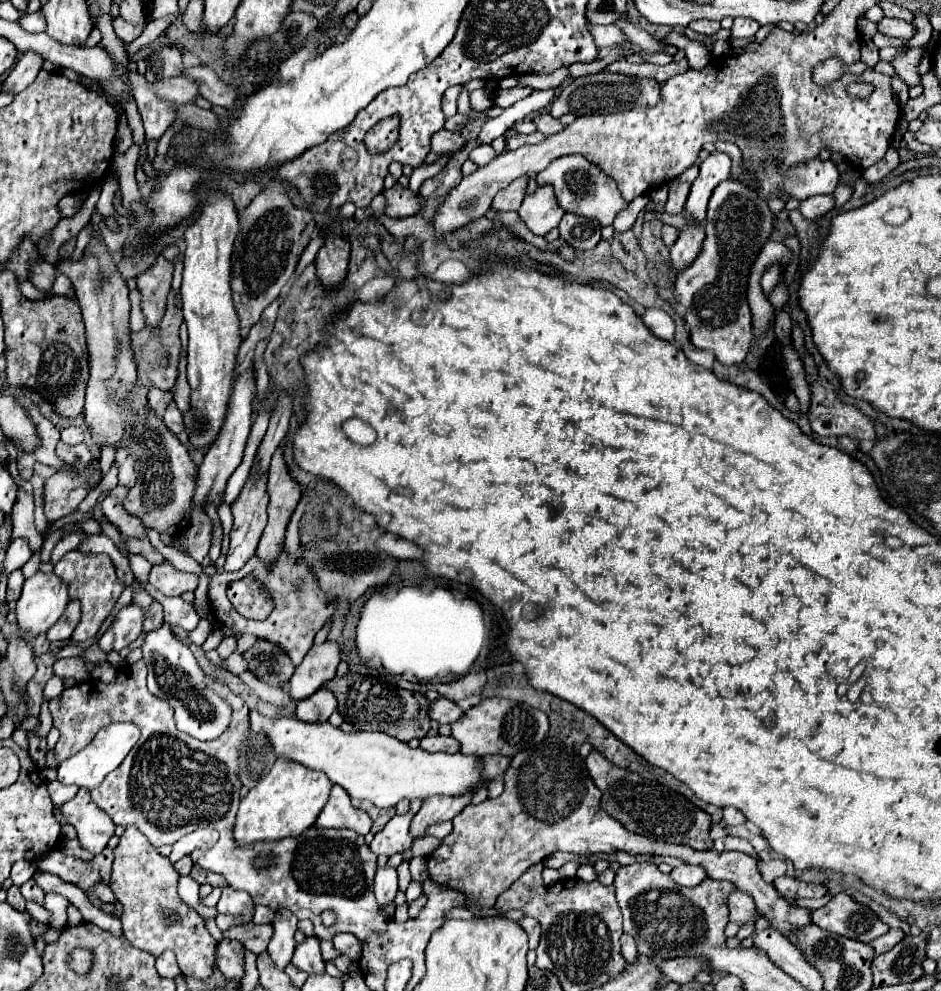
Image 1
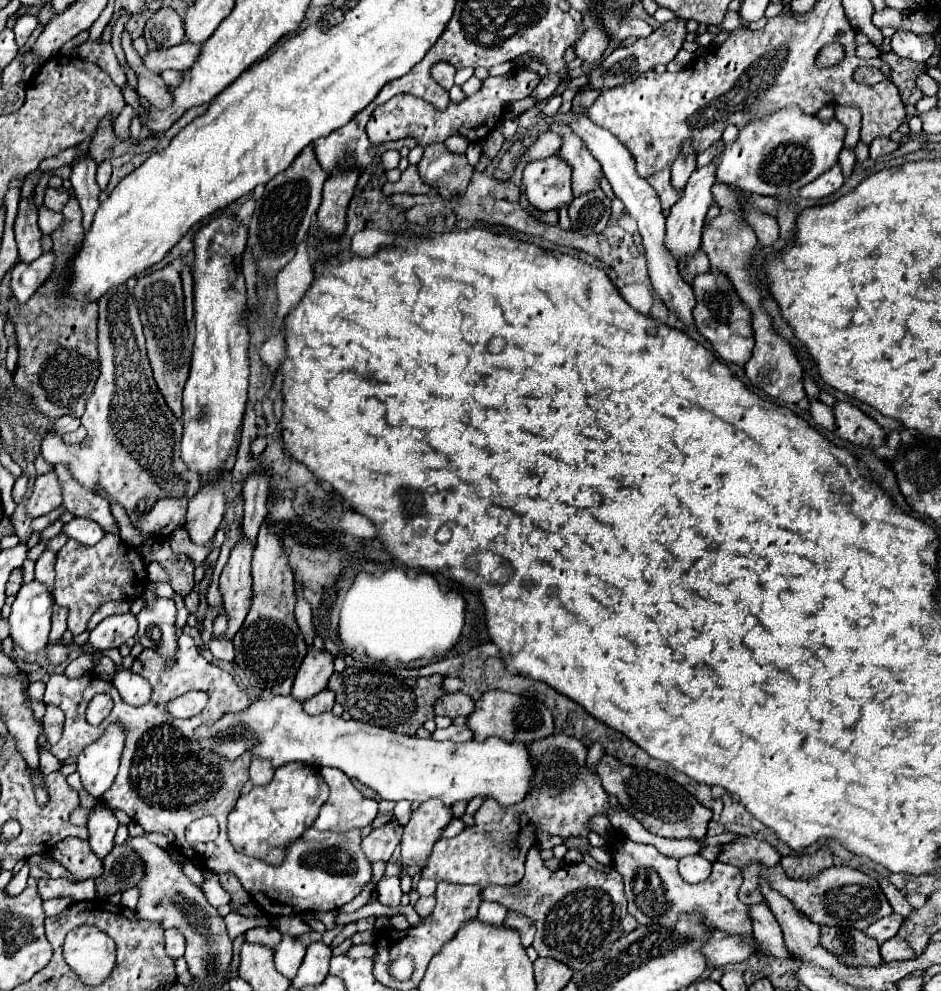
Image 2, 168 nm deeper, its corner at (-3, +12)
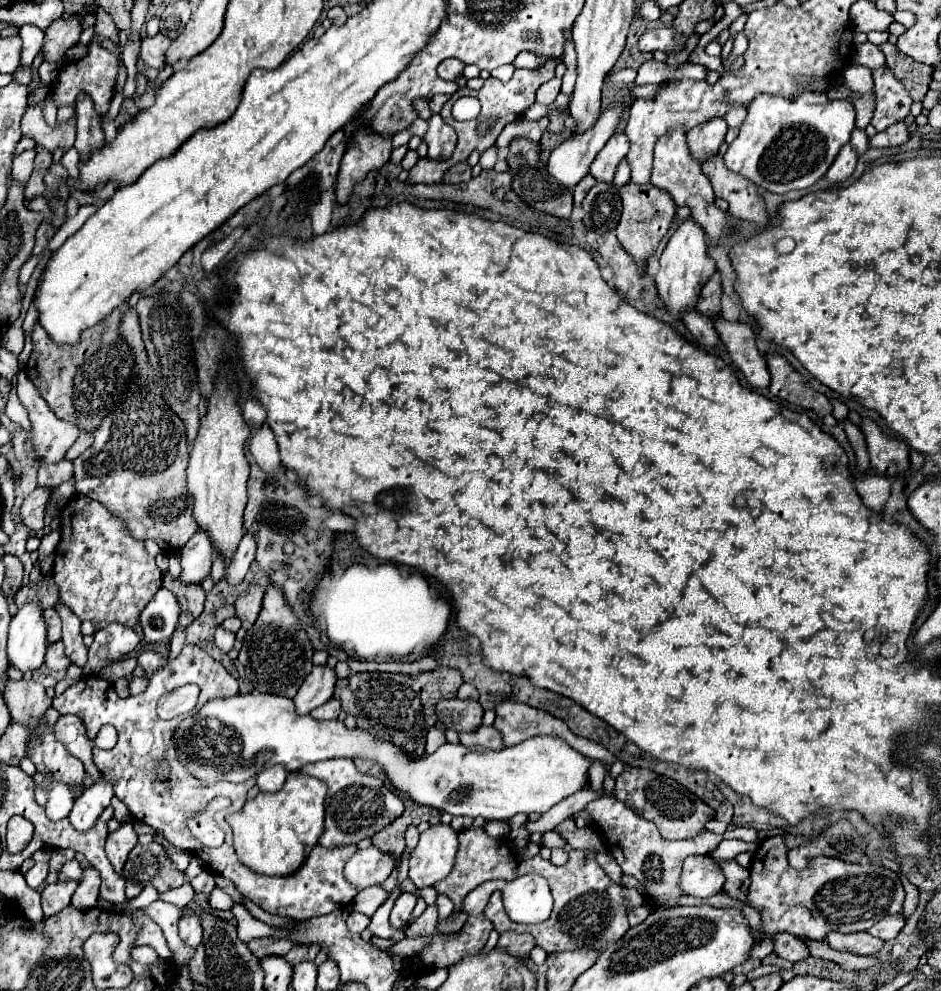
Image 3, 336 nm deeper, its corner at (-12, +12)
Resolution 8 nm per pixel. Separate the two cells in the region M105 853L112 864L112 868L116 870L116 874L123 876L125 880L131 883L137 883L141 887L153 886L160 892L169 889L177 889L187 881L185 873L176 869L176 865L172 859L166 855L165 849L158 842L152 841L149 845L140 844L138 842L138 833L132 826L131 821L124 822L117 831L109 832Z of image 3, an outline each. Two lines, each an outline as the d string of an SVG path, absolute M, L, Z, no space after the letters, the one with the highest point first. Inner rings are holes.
M131 821L124 822L117 831L109 832L105 853L112 864L112 868L116 870L116 874L123 876L125 861L132 849L138 844L138 833L132 826Z
M158 842L136 844L125 861L123 878L141 887L153 886L160 892L177 889L187 881Z

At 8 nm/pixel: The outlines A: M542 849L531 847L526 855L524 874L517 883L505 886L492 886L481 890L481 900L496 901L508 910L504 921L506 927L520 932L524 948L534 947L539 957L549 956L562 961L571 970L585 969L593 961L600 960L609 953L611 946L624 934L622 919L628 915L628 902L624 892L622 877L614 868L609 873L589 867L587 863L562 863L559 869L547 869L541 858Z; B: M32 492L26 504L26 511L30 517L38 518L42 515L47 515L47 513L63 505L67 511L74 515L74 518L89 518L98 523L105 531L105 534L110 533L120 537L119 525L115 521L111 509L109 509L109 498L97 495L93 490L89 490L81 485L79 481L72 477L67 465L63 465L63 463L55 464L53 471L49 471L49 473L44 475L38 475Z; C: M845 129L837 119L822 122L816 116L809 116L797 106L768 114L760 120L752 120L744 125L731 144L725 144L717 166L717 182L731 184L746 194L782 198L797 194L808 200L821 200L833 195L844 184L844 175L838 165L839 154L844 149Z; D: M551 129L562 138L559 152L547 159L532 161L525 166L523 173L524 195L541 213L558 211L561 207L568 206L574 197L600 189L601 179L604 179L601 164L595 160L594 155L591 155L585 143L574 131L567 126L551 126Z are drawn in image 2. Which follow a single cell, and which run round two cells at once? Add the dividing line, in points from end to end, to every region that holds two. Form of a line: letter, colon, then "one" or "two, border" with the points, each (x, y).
A: two, border (508, 912), (515, 910), (526, 915), (533, 922), (535, 931), (532, 944)
B: two, border (54, 469), (60, 484), (62, 504)
C: two, border (837, 164), (816, 176), (797, 193)
D: two, border (556, 155), (564, 160), (571, 169), (570, 191), (574, 196)

